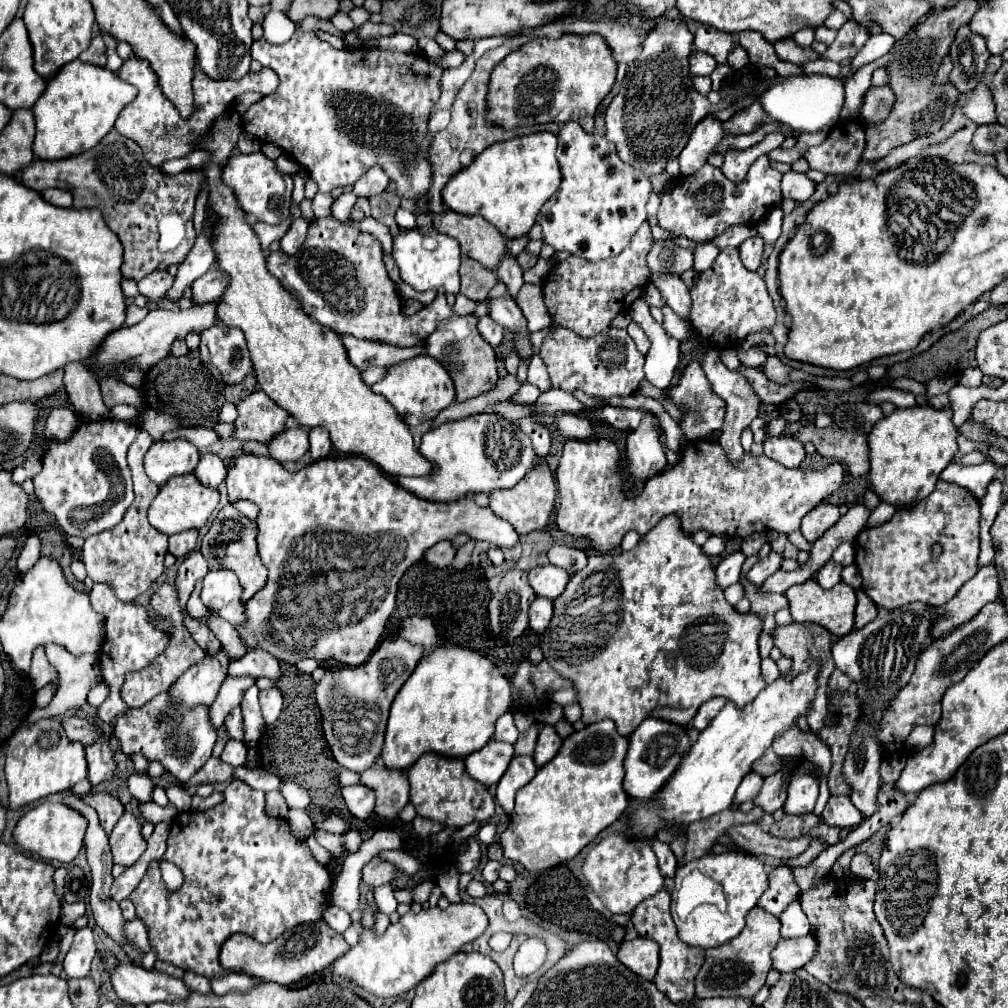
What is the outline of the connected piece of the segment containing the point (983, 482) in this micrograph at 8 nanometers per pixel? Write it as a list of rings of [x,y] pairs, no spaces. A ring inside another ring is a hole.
[[[952,462],[942,474],[939,480],[948,480],[948,482],[956,482],[960,486],[964,486],[966,490],[970,490],[978,500],[982,500],[982,496],[986,494],[986,488],[990,484],[990,480],[994,478],[994,472],[1000,470],[1002,466],[994,462],[982,462],[976,466],[962,466],[958,462]]]

